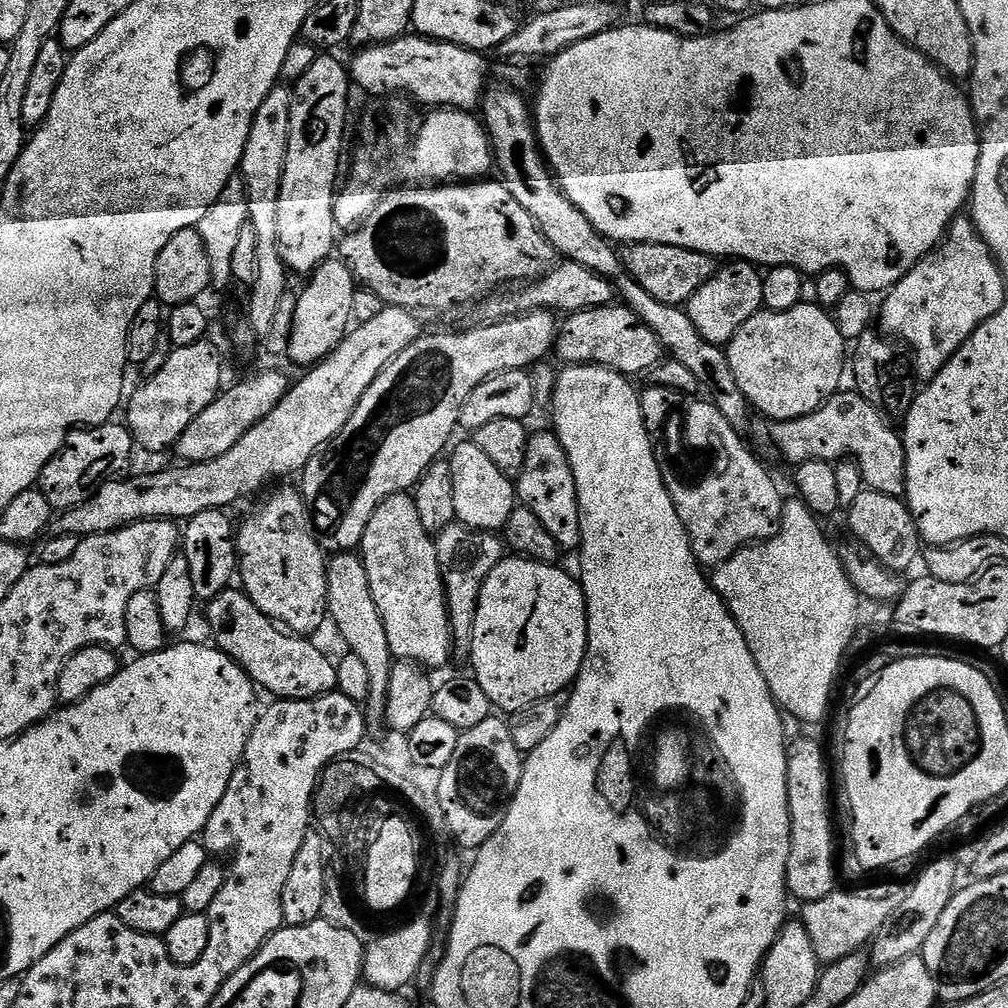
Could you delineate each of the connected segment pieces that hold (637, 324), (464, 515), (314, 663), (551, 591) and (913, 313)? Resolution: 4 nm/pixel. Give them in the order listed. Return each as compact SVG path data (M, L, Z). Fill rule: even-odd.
M623 306L591 308L585 312L573 312L568 320L559 325L555 355L560 355L565 365L601 364L623 372L629 378L636 378L639 372L651 373L662 359L662 349L654 330ZM617 307L617 308L616 308Z
M474 442L460 444L451 449L450 463L454 474L454 510L459 523L483 532L499 533L507 529L510 518L518 506L515 483Z
M230 586L213 600L207 601L206 608L208 608L208 624L212 627L213 638L216 639L213 640L215 647L228 655L231 660L236 661L248 673L248 677L263 691L265 688L272 698L276 700L309 700L324 696L327 692L337 691L339 678L334 660L331 660L318 645L311 644L313 642L311 639L282 630L281 625L266 614L262 614L258 610L258 606L254 606L254 602L248 597L247 592L239 587Z
M515 554L505 555L504 559L498 562L498 566L494 566L494 570L490 570L490 578L486 578L486 582L482 586L482 594L478 598L478 614L474 614L474 642L470 657L471 675L478 682L478 686L482 686L482 690L486 690L486 698L490 698L493 709L500 711L501 708L502 711L508 712L504 714L515 714L542 698L550 698L554 694L565 691L579 676L587 653L588 607L584 597L584 588L579 579L573 573L571 576L570 573L563 572L556 564L543 564L537 560L529 560L526 556Z
M957 218L953 220L946 239L937 244L930 255L923 256L883 297L884 305L881 303L878 308L878 324L889 337L899 338L914 350L915 375L927 382L944 369L946 362L950 362L950 358L971 338L974 330L978 330L982 322L989 320L1006 303L1004 284L1006 277L1000 272L976 225L971 219Z

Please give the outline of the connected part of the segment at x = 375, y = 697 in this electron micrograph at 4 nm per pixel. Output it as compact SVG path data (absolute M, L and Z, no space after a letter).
M355 551L333 555L328 560L328 615L331 623L336 623L340 636L349 644L351 655L362 658L366 670L370 673L370 694L366 701L366 712L369 717L383 721L386 716L385 701L388 699L388 684L391 682L394 657L390 648L390 638L386 636L386 626L378 606L374 606L374 594L370 590L370 578L366 578L366 566Z

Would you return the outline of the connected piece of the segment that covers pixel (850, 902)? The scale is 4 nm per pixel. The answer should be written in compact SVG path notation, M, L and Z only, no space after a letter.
M892 884L889 888L878 889L877 892L837 890L826 898L818 898L814 902L804 904L802 919L814 942L818 958L822 962L841 960L871 945L882 926L894 914L894 910L902 906L907 893L908 888L905 885Z

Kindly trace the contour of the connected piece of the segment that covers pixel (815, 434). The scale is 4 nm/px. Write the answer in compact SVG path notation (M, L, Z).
M855 390L837 392L821 408L814 410L808 416L803 416L797 420L781 420L771 425L772 440L776 443L777 450L792 463L792 466L799 466L807 460L839 462L845 458L851 458L860 465L864 475L864 483L871 491L903 497L908 481L904 441L901 433L897 429L895 432L891 426L893 427L884 413L879 412L874 406L870 406L866 402L866 398L862 398Z

